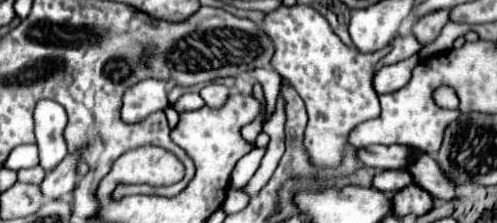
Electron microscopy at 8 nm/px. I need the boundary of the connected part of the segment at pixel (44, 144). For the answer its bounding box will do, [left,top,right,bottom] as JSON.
[33,99,67,171]

